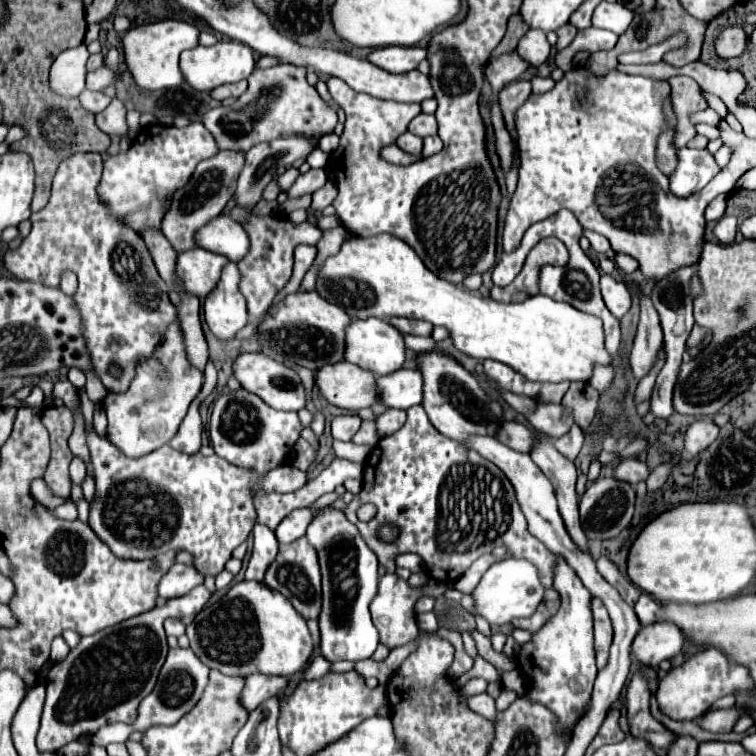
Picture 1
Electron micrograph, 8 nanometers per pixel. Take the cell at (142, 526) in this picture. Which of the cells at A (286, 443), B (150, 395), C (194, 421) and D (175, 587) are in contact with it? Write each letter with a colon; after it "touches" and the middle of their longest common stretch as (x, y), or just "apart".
A: touches (236, 464)
B: touches (129, 456)
C: touches (180, 451)
D: touches (197, 570)

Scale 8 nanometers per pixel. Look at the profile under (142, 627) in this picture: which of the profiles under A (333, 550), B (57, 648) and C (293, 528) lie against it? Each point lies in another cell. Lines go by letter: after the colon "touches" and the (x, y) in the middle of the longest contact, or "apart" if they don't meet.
A: apart
B: touches (63, 658)
C: apart

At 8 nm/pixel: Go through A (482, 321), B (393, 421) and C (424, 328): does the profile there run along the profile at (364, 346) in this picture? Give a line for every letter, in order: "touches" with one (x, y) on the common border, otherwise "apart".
A: touches (369, 316)
B: apart
C: touches (393, 326)

